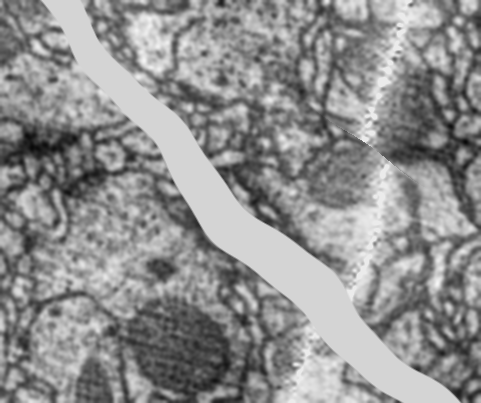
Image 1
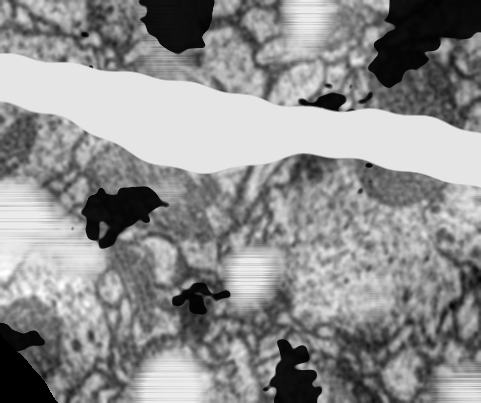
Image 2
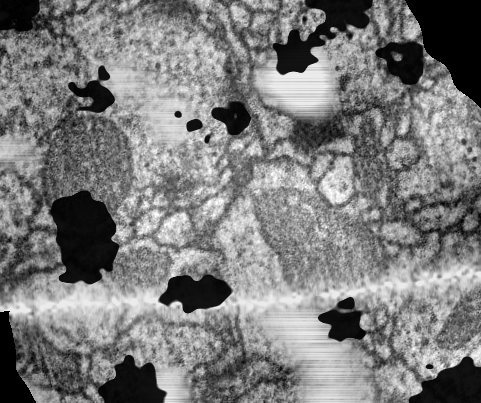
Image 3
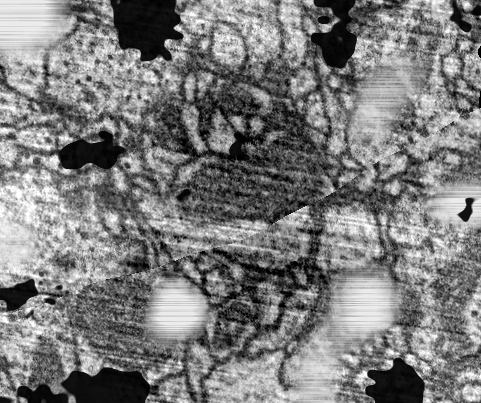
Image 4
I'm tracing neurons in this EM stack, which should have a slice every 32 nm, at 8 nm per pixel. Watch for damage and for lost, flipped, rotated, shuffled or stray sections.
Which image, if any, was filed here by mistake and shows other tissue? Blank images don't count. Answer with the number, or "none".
none

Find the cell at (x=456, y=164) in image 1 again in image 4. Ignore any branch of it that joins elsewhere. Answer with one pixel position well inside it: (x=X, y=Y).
(x=391, y=191)

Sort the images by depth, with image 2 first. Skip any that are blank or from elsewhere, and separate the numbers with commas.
2, 3, 4, 1

